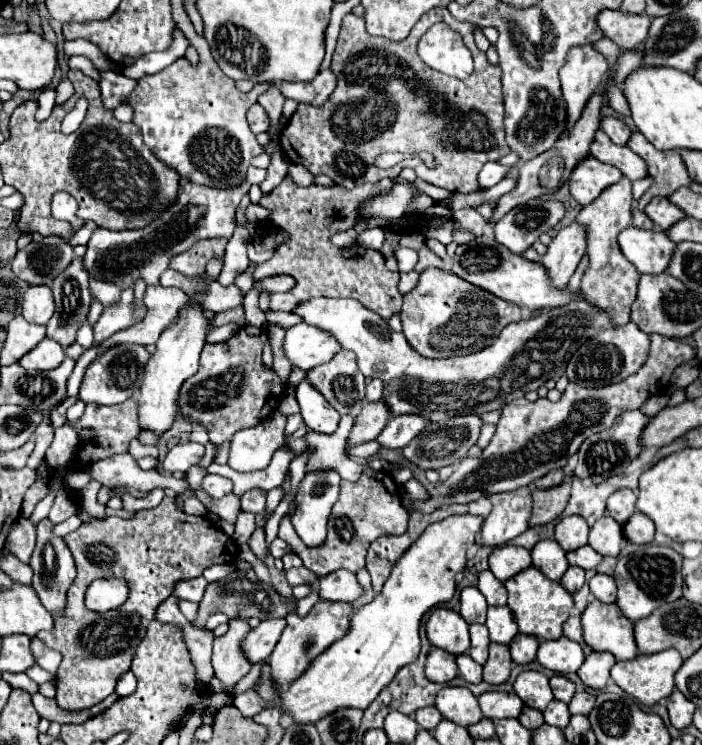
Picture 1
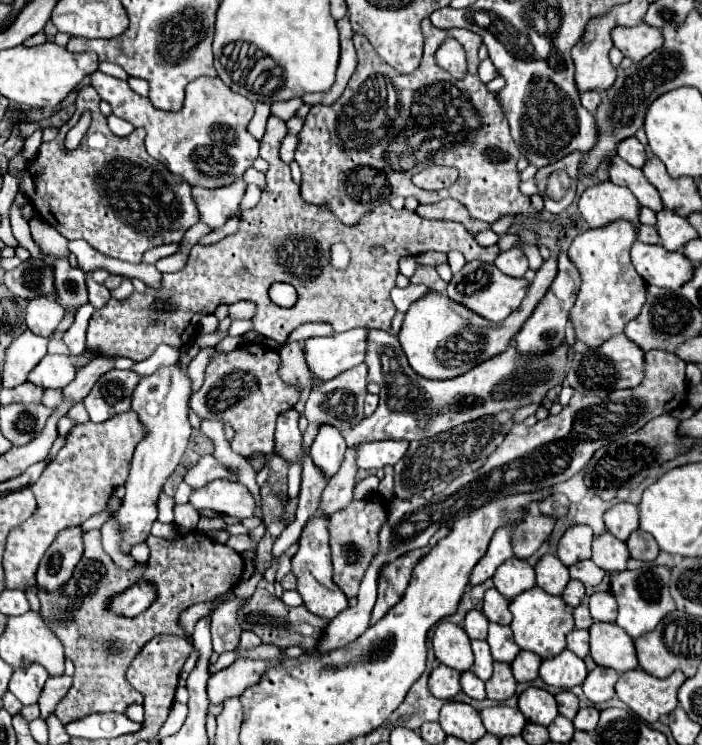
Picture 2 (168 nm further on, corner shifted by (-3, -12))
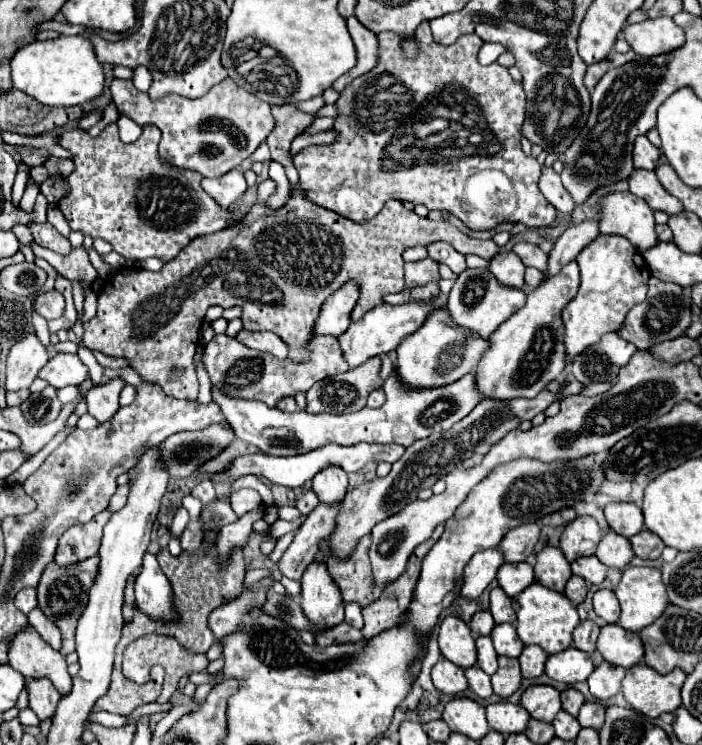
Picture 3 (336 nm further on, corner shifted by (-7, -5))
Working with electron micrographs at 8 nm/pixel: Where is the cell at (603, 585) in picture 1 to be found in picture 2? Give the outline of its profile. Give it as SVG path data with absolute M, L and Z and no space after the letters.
M595 592L589 596L589 610L591 618L597 622L615 622L617 602L611 592Z

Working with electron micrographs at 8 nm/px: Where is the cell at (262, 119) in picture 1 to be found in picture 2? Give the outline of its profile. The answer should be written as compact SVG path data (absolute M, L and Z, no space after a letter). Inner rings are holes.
M269 116L267 130L261 140L261 158L269 162L269 172L265 174L267 186L261 192L259 204L251 210L241 212L239 230L213 246L195 244L189 252L187 264L179 272L163 274L159 290L147 286L145 292L133 292L125 300L111 298L103 308L95 310L89 320L89 328L87 328L87 350L93 350L101 356L125 356L135 362L141 362L141 360L149 358L159 344L169 344L175 348L187 346L195 338L195 334L191 334L191 326L193 328L197 326L199 316L213 314L219 304L229 306L229 304L235 304L241 300L253 302L257 306L257 310L253 314L253 330L265 338L279 342L279 344L283 344L287 340L287 336L297 326L307 324L307 322L329 322L335 332L345 332L345 330L359 328L359 326L389 330L391 320L397 312L389 298L389 292L395 286L397 264L403 256L417 256L417 254L429 252L429 250L437 250L437 252L459 250L459 252L463 252L467 262L471 262L471 260L493 262L499 256L501 250L497 246L489 246L489 248L479 246L475 242L475 238L457 222L425 220L419 214L409 212L405 208L395 210L395 208L391 208L389 202L379 204L375 210L371 210L367 216L363 216L363 220L359 224L345 226L343 222L339 222L339 218L335 214L327 212L325 208L307 204L301 198L301 190L293 182L289 166L279 158L279 146L285 136L287 136L285 122L277 116ZM335 242L343 242L351 252L349 266L343 270L333 268L329 262L329 250ZM373 246L385 248L385 256L379 256L379 258L373 256L371 254ZM273 282L287 282L287 284L295 286L299 300L293 308L281 308L271 302L267 292Z

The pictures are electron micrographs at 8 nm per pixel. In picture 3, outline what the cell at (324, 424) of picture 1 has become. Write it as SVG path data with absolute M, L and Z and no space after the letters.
M327 465L327 469L321 469L321 473L313 479L313 489L323 503L337 503L347 493L347 473L339 469L337 465Z

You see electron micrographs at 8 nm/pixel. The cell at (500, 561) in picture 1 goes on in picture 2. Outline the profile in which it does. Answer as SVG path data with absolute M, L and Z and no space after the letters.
M509 558L505 564L497 568L493 576L493 584L507 600L511 600L535 586L533 566L529 566L525 560Z

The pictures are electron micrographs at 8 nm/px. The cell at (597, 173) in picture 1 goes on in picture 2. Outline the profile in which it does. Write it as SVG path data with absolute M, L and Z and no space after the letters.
M601 182L587 188L579 200L579 212L589 224L589 228L601 228L615 220L627 220L633 228L639 228L639 208L637 198L623 186L613 182Z

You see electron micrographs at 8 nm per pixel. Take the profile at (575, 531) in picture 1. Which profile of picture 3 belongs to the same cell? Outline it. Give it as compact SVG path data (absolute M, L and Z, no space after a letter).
M577 517L565 527L561 535L561 549L567 561L575 561L583 555L593 555L599 539L601 531L597 521L593 517Z

